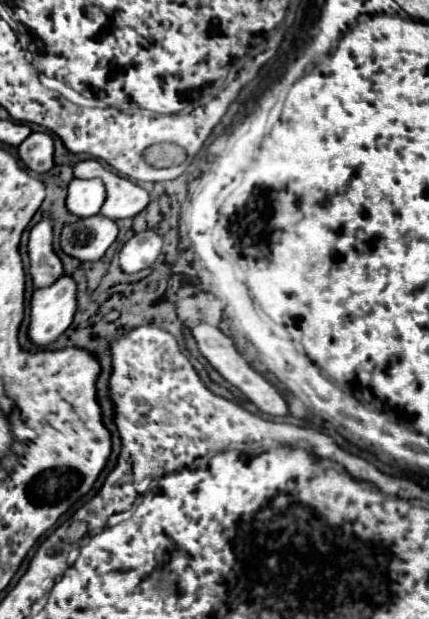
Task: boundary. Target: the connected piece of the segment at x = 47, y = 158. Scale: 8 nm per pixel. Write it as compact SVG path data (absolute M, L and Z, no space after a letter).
M32 133L18 147L18 155L28 171L46 173L54 165L54 141L48 133Z

